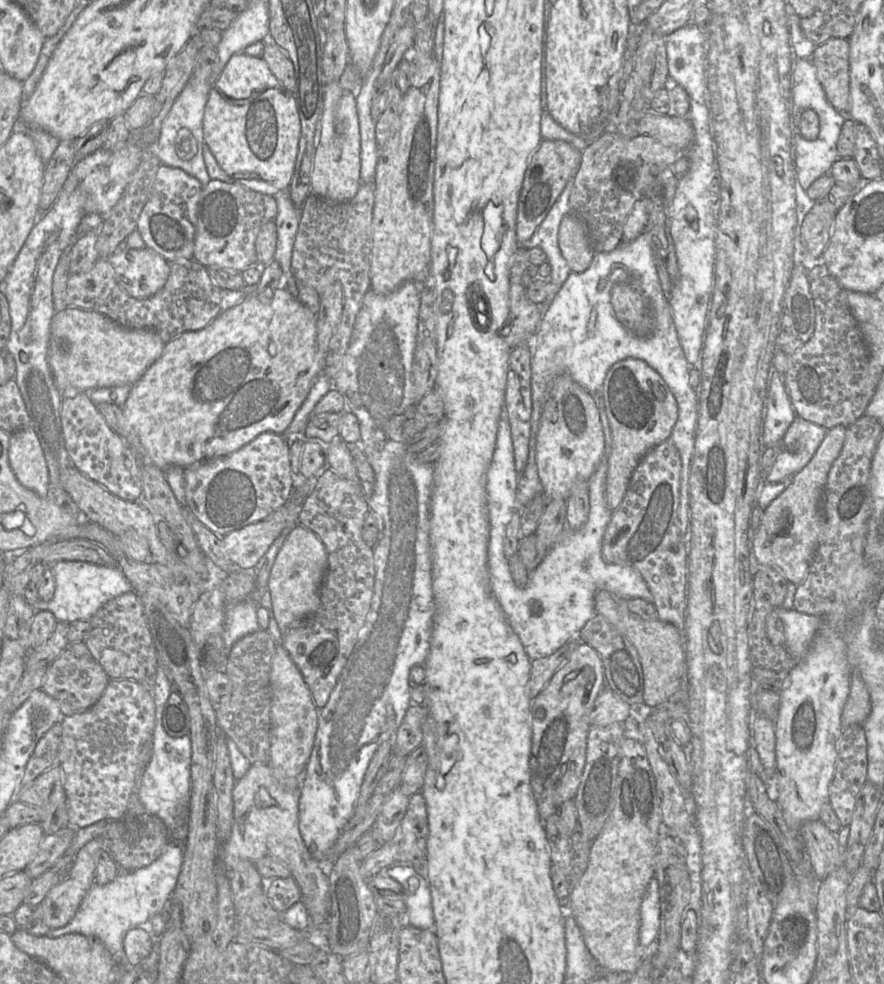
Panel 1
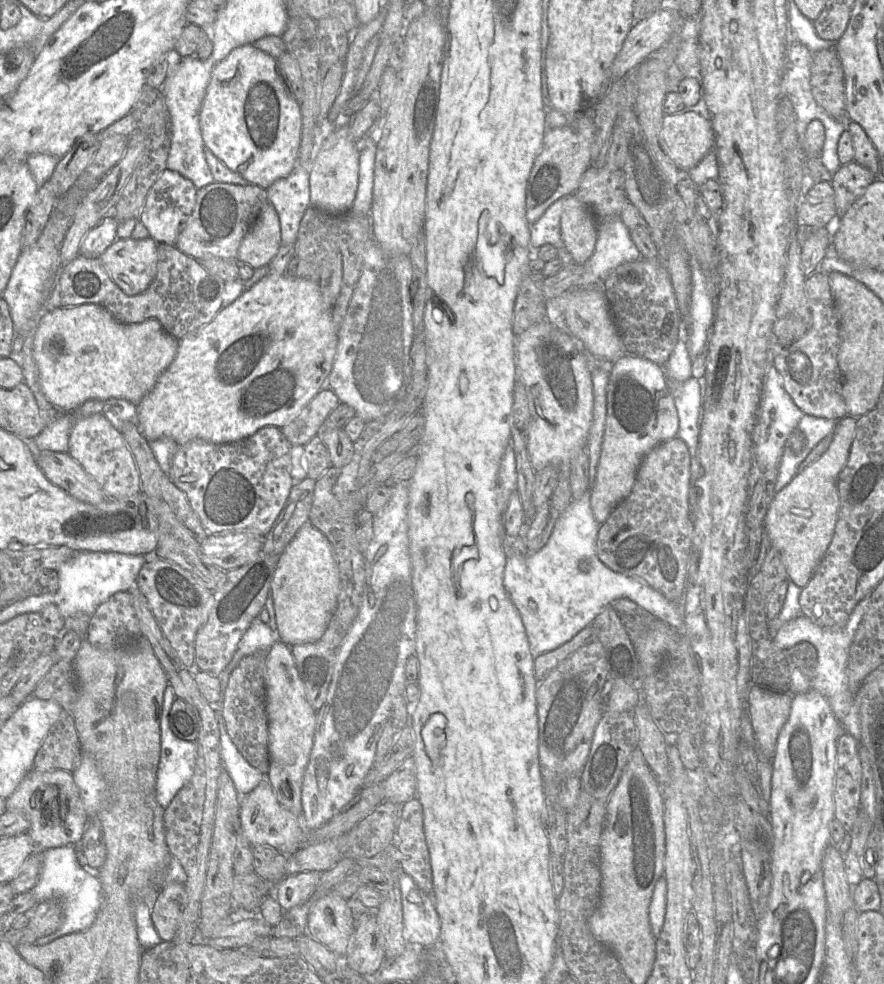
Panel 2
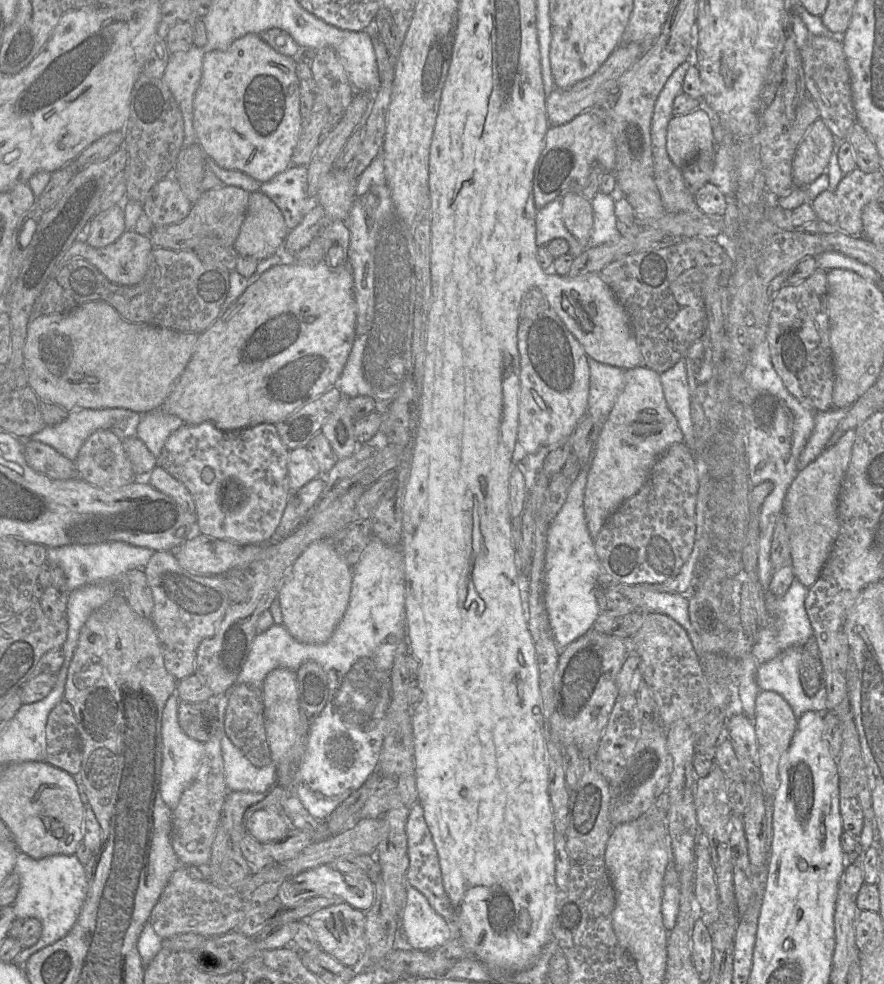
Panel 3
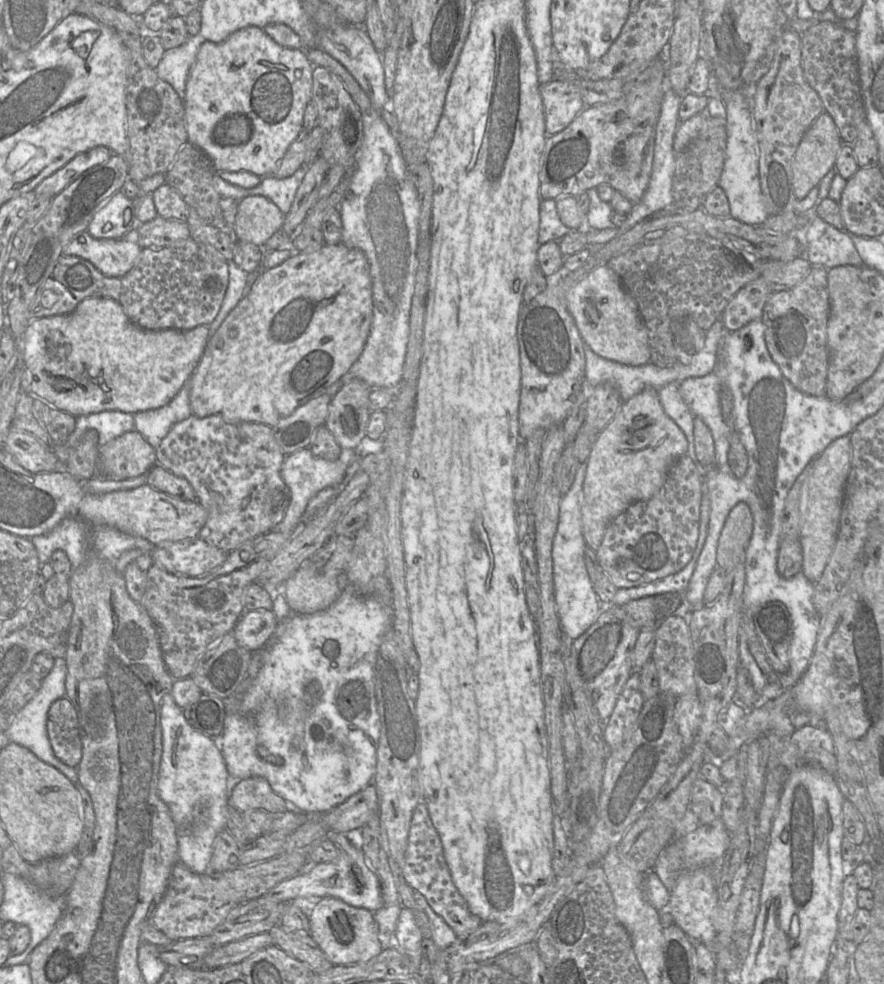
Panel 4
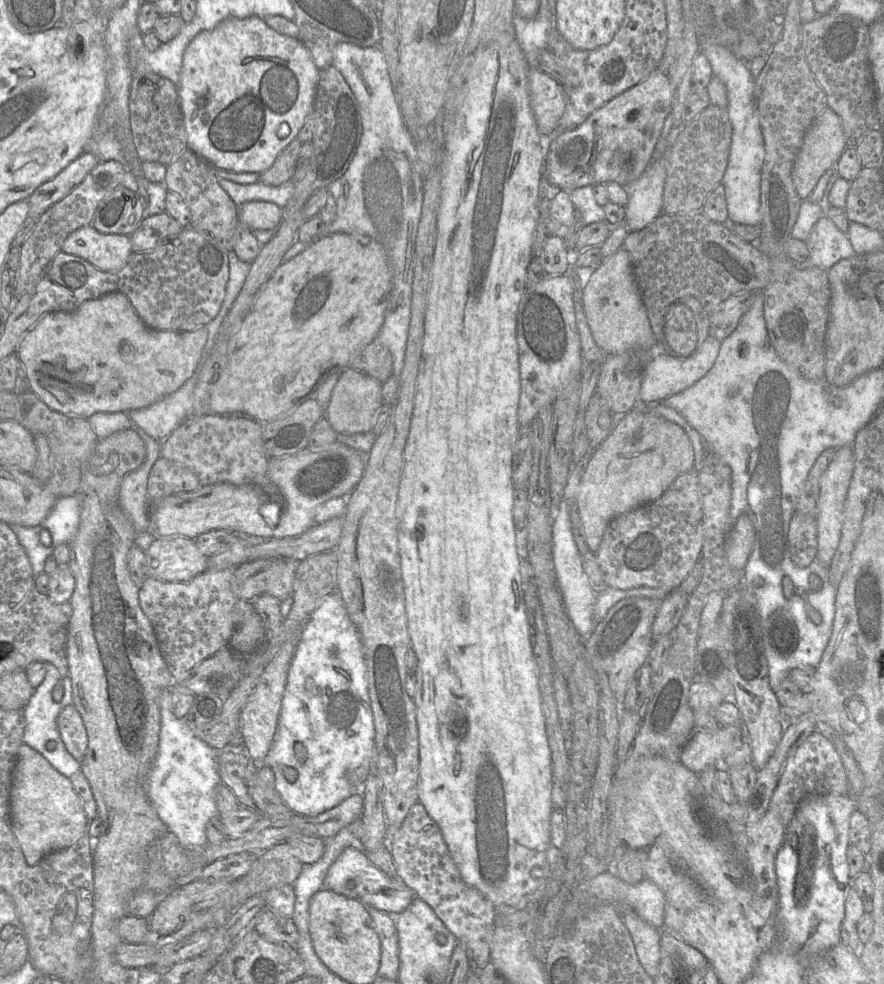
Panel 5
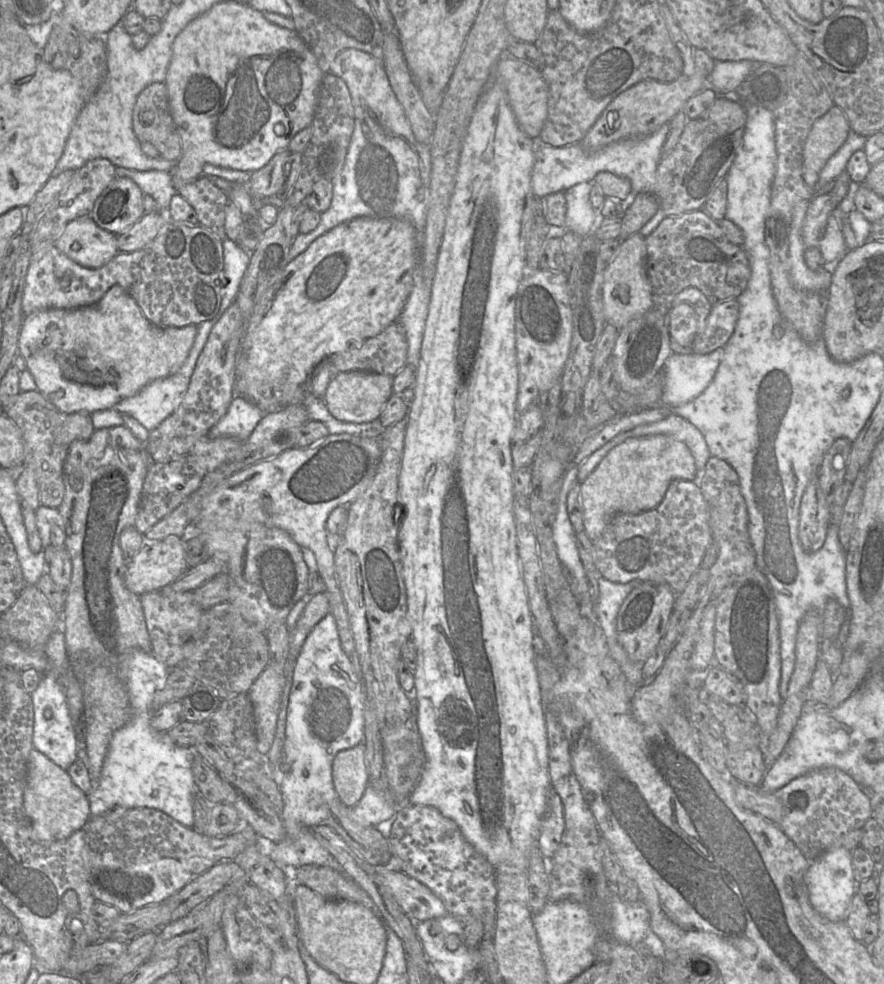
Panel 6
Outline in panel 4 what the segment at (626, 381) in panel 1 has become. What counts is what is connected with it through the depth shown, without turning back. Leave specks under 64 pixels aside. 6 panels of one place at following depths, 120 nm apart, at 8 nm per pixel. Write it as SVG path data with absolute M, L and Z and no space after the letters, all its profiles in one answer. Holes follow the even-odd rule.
M645 388L624 401L610 423L599 433L588 458L583 483L582 533L587 546L597 551L612 520L631 504L647 501L658 494L673 463L687 455L688 441L683 431L665 413L657 390Z

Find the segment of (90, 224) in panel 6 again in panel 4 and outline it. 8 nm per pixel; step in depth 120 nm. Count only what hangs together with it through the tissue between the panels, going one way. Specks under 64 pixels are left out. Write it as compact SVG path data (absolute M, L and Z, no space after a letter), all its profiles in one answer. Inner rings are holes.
M132 228L121 238L93 238L87 230L77 234L62 250L66 256L79 256L93 264L107 277L122 277L135 265L142 248L139 245L139 235L136 228Z

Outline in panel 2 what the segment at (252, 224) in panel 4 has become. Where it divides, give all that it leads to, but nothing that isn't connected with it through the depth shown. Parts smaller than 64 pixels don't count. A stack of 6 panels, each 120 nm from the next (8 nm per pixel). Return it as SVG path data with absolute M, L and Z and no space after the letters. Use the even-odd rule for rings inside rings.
M266 203L238 248L237 262L253 269L267 266L281 246L281 229L274 206Z

